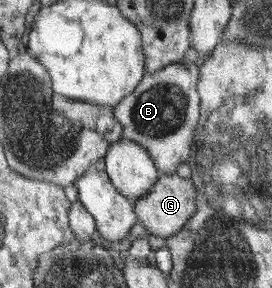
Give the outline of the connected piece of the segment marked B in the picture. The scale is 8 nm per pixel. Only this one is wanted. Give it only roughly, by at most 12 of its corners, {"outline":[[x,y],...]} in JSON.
{"outline":[[200,67],[146,73],[115,107],[124,140],[174,174],[196,145]]}

